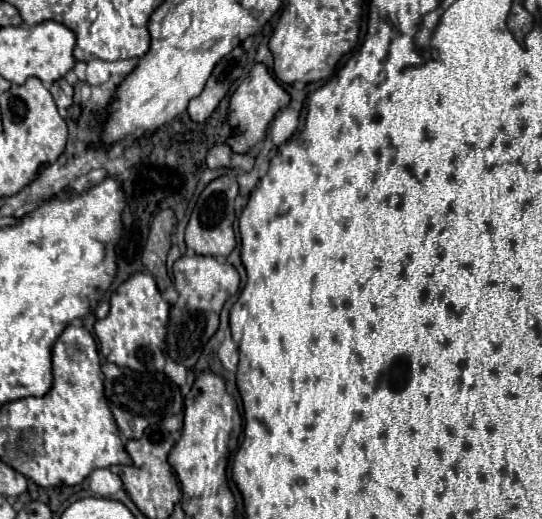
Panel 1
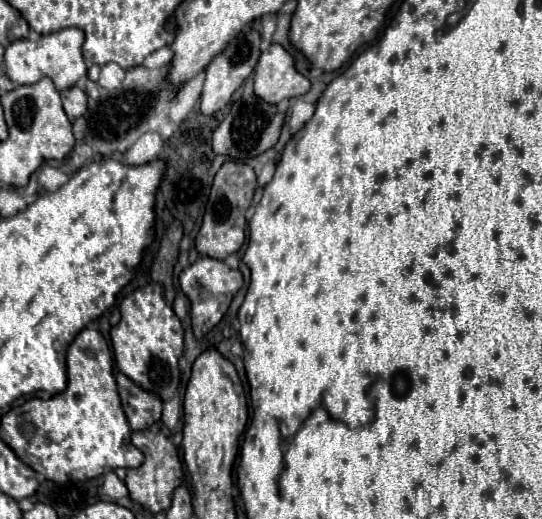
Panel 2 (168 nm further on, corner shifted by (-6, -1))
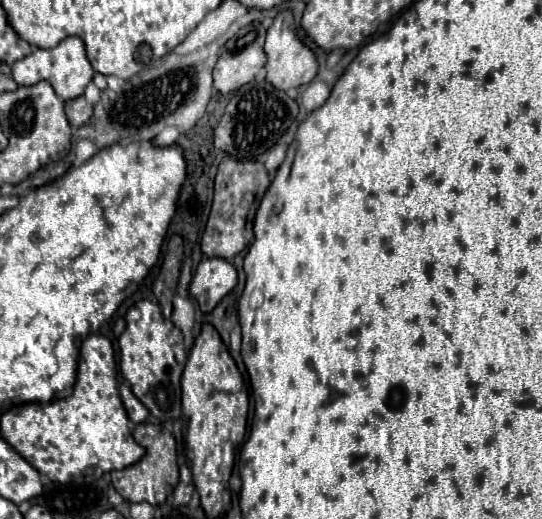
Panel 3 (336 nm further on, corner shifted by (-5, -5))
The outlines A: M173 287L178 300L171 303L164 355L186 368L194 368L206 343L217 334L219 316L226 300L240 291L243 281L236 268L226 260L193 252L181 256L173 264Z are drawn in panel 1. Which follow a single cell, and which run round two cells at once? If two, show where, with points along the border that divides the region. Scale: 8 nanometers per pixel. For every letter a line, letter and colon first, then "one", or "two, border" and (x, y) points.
A: one

